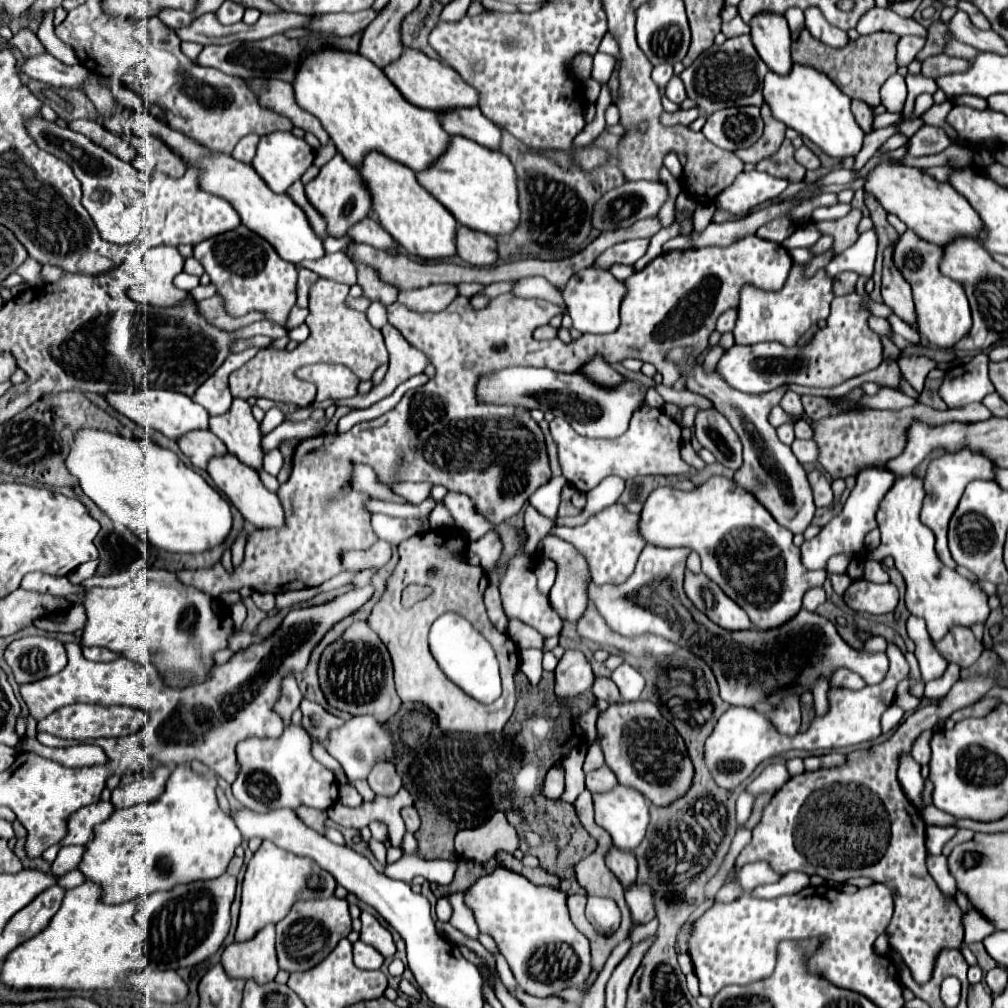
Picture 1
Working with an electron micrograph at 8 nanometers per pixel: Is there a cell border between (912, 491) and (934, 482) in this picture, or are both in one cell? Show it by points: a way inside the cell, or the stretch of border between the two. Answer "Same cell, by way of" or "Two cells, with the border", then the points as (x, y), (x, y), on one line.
Two cells, with the border (924, 477), (926, 495), (920, 512), (920, 520), (927, 527), (930, 527), (931, 531), (935, 534), (935, 551), (944, 565)

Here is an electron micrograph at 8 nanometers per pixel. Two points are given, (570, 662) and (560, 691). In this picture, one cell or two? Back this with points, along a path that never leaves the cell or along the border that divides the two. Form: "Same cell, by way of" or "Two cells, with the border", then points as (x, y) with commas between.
Same cell, by way of (578, 666)

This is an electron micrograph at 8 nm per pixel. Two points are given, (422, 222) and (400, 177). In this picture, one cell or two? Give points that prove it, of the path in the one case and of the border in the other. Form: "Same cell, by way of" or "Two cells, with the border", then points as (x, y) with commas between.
Same cell, by way of (394, 204)

